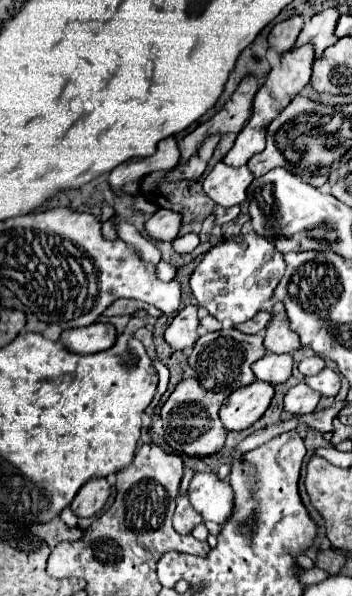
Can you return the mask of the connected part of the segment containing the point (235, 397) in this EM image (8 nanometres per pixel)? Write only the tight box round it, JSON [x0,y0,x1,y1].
[219,381,273,431]

